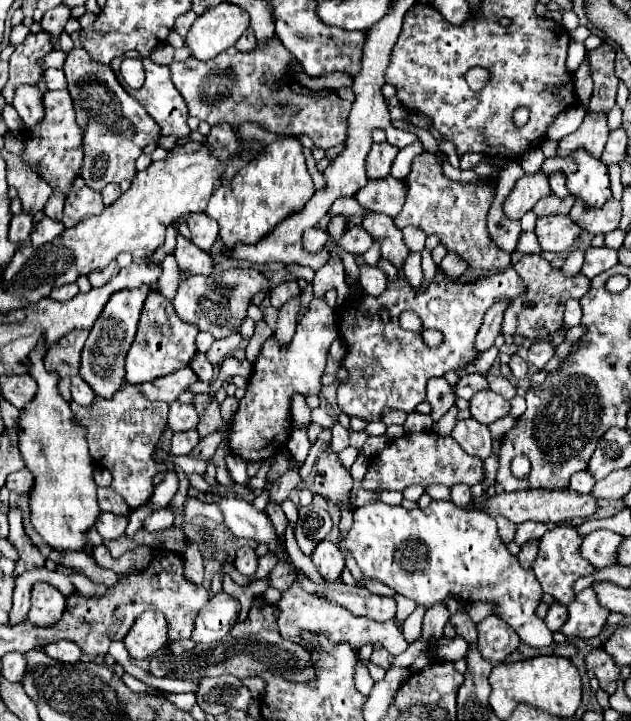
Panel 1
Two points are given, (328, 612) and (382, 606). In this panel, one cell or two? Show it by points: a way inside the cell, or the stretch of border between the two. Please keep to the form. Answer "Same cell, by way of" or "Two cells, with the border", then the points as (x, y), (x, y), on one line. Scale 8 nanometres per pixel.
Two cells, with the border (309, 593), (328, 599), (328, 602), (338, 603), (340, 606), (348, 609), (353, 615), (363, 616), (364, 618), (380, 622), (391, 619), (395, 620)

